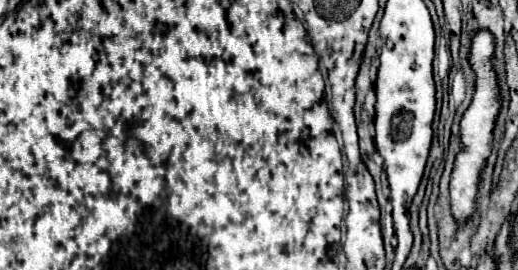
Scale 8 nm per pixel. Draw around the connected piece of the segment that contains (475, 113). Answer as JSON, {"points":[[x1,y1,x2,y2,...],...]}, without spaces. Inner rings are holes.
{"points":[[479,31,473,37,471,43,471,53,469,53,469,61,475,69,477,75,477,91,473,95,473,101,469,105,469,109,465,111,463,119,461,119,461,143,463,143,463,151,457,155,455,159,455,169,451,173,451,211,453,217,463,223,475,209,475,195,477,195,477,183,479,183,479,173,481,167,485,163,485,159,491,155,491,139,493,139,493,123,495,117,499,113,499,101,497,101,497,79,495,79,495,71,491,65,491,57,493,57,493,47,495,47,495,39,489,31]]}

